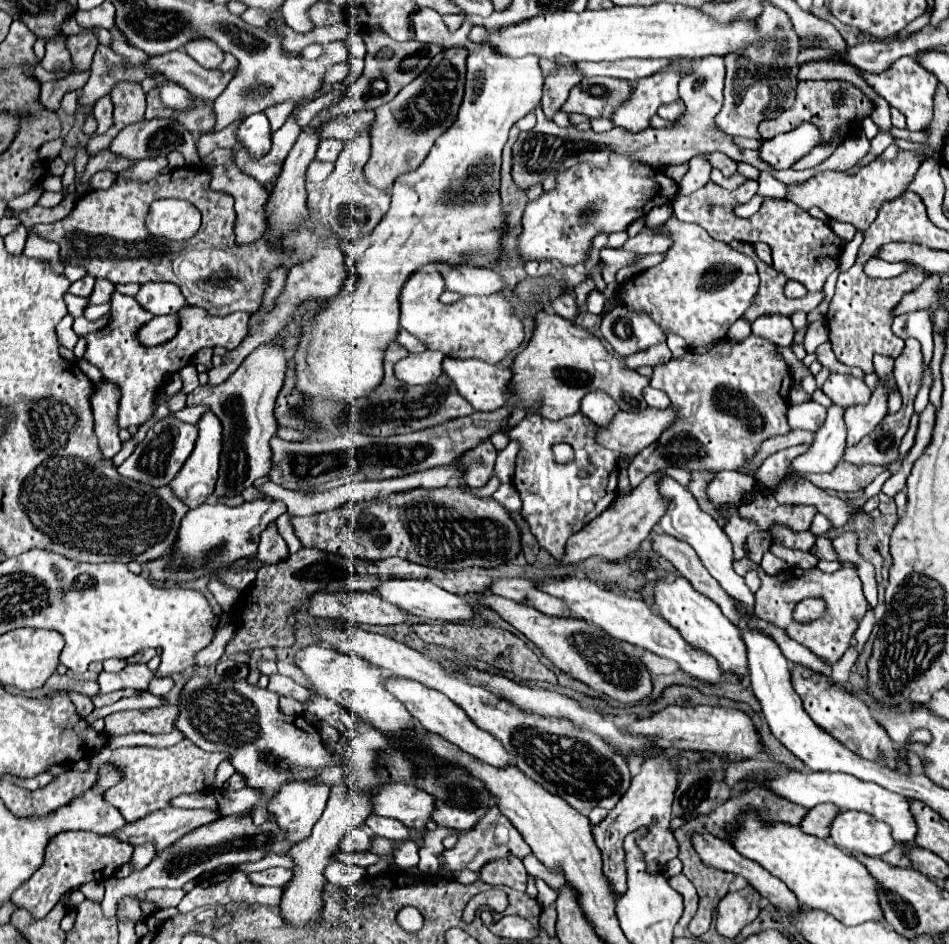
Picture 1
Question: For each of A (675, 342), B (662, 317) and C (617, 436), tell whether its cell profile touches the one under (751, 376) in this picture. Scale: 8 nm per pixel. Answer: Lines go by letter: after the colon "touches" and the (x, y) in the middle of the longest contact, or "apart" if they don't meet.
A: touches (680, 355)
B: touches (707, 344)
C: touches (661, 432)

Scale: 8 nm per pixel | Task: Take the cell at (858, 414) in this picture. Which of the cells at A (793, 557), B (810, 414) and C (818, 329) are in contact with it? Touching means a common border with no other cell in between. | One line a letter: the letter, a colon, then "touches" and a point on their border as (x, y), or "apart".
A: apart
B: apart
C: apart

